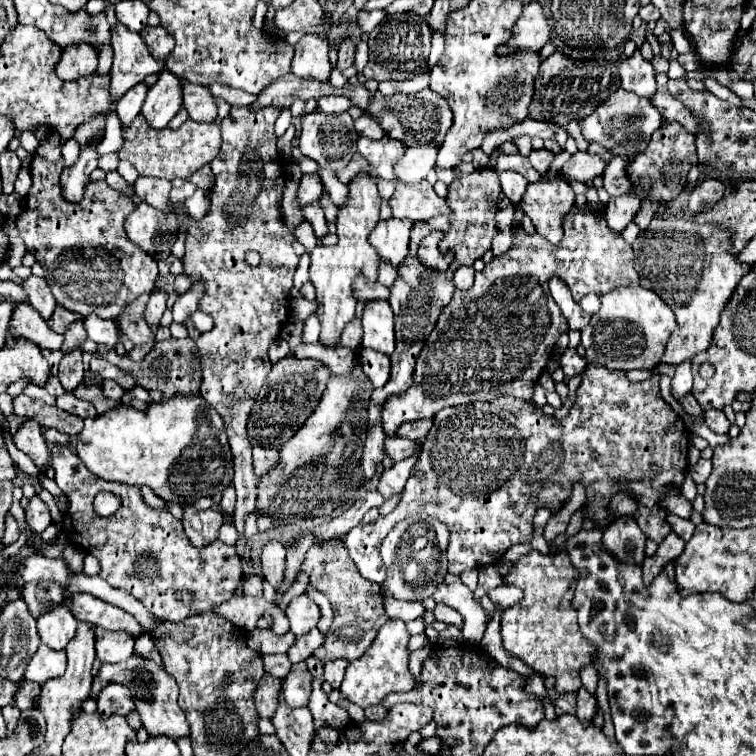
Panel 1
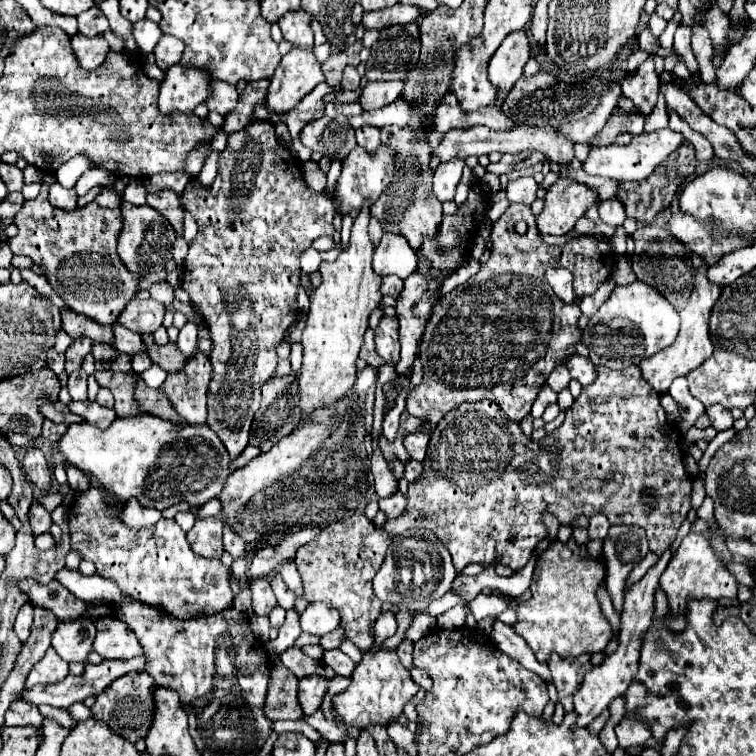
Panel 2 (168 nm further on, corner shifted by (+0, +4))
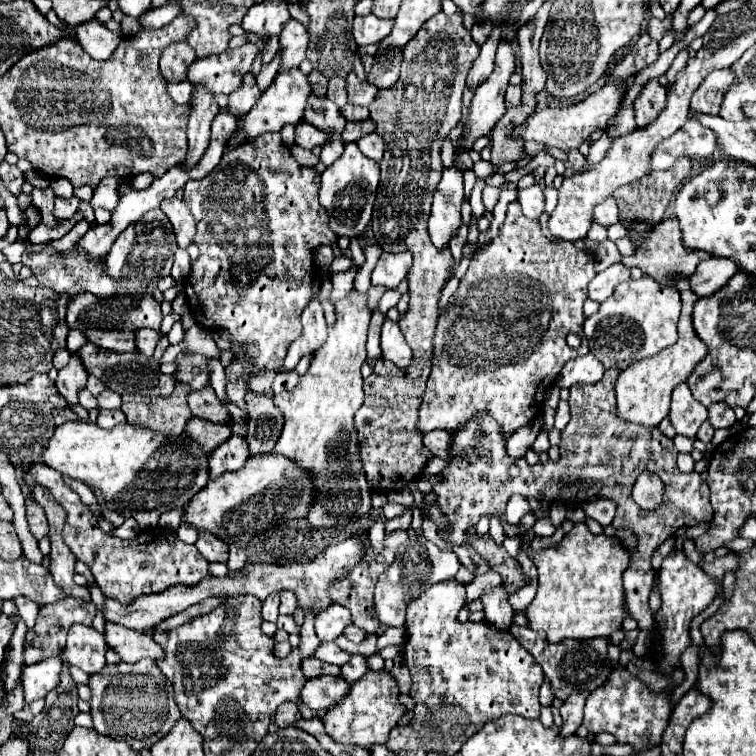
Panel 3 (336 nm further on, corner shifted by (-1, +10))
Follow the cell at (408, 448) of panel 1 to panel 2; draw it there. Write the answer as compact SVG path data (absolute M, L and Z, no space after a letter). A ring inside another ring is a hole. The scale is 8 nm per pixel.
M415 432L415 434L409 434L405 438L405 448L413 456L413 460L417 460L417 462L425 460L427 444L429 444L429 434L427 432Z

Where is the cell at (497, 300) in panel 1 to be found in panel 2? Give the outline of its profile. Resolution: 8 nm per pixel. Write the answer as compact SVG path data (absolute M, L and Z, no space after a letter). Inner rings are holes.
M511 204L505 214L493 222L491 228L493 250L491 258L481 264L481 270L471 276L465 284L457 286L453 292L443 296L437 306L433 306L433 318L429 318L425 334L421 338L421 362L423 362L423 380L417 388L411 390L407 398L407 412L423 418L431 426L461 402L479 402L491 400L501 406L509 420L521 422L547 382L549 374L563 364L569 356L575 354L575 346L581 342L579 316L581 310L575 304L561 302L547 284L547 268L567 268L573 276L581 276L581 286L575 284L575 294L585 296L593 294L599 284L603 284L613 268L613 250L609 242L601 242L593 236L581 236L563 244L563 250L551 248L541 242L535 216L523 204Z

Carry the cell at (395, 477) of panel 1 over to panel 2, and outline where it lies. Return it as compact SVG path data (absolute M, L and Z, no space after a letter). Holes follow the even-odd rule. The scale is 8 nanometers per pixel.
M397 492L395 496L391 498L385 498L385 500L379 500L379 508L387 514L387 518L397 518L397 514L401 514L405 510L405 496L401 492Z

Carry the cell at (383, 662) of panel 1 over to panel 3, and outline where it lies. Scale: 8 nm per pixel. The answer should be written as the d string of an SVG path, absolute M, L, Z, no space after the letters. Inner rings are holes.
M368 670L360 680L356 680L342 700L338 700L332 708L322 716L326 734L342 744L356 744L366 748L370 744L384 744L390 730L396 726L406 708L398 700L400 690L396 678L388 670Z

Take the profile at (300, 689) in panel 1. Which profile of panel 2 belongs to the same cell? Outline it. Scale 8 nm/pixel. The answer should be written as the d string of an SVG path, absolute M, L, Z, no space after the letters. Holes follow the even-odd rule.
M309 676L299 680L299 704L307 716L319 710L327 690L329 690L329 682L321 676Z

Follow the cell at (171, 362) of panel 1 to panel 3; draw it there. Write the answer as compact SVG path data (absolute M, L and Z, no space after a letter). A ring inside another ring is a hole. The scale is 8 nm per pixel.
M204 386L202 390L190 390L188 406L194 416L200 416L214 424L226 424L230 420L226 406L218 400L212 386Z

